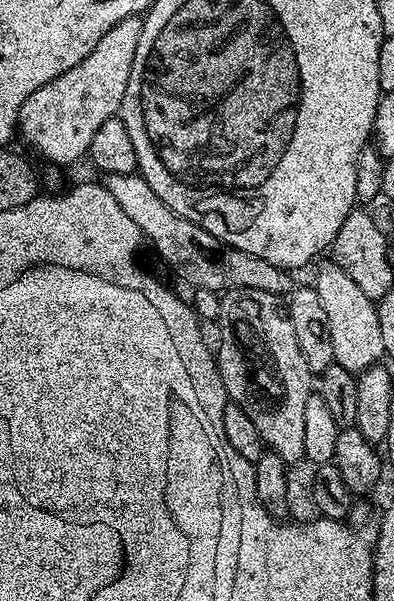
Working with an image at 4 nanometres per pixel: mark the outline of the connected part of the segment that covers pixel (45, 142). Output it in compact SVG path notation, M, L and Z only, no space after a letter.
M139 17L121 19L101 35L101 43L97 43L77 67L69 67L69 71L57 75L45 83L45 87L37 87L37 91L25 99L19 112L17 133L27 140L29 148L36 149L45 160L55 165L71 165L87 157L87 148L93 143L93 135L97 135L97 127L122 110L142 26Z

